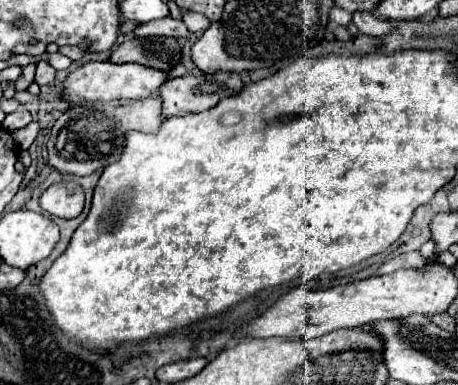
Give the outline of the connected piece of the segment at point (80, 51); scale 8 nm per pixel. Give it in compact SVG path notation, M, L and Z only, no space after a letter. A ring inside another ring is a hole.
M66 45L66 47L60 47L60 53L66 55L66 57L70 57L72 61L82 59L88 51L90 51L90 49L88 49L86 45Z

